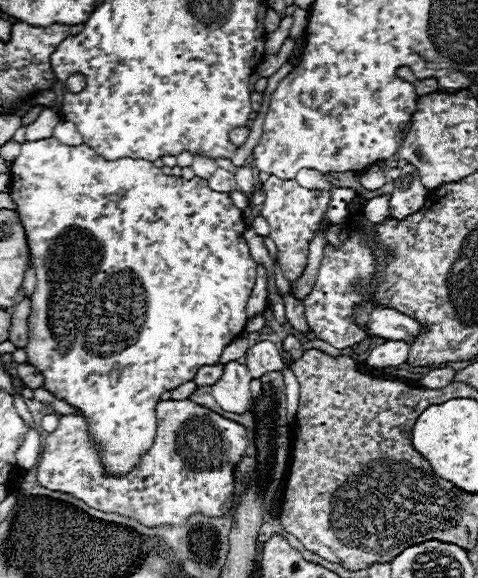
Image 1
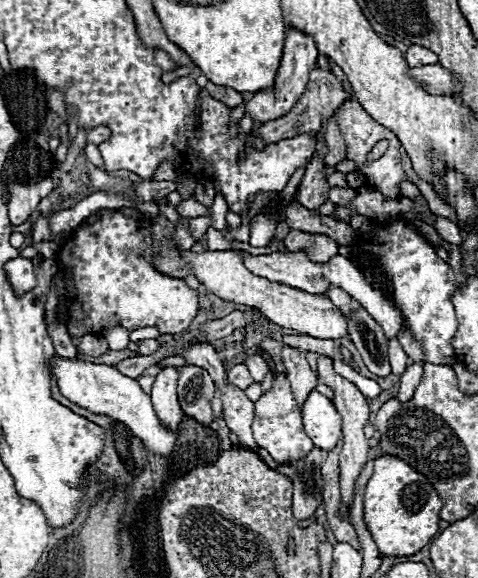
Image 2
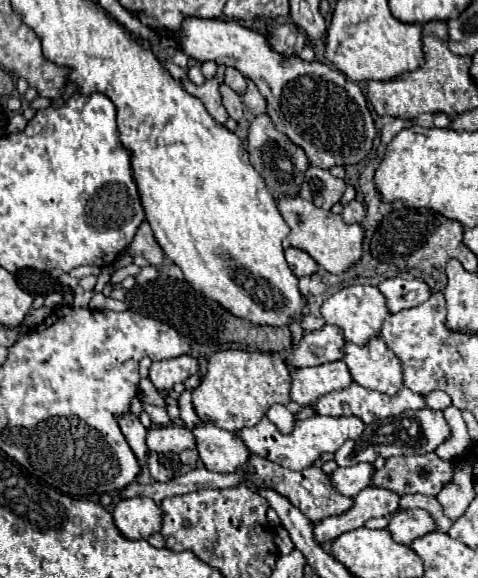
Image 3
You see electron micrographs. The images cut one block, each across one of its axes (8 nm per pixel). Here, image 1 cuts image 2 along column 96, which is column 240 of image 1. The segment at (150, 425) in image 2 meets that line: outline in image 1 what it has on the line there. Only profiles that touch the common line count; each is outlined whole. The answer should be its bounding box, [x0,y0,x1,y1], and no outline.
[212,362,252,414]

